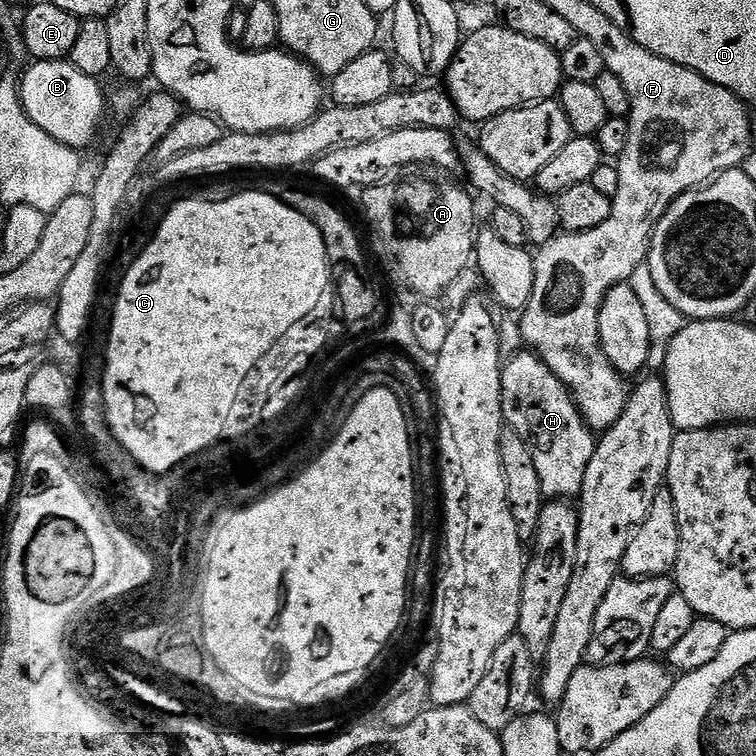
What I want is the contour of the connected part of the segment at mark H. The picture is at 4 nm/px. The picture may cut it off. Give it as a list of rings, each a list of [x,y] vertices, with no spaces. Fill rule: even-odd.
[[[521,350],[503,365],[500,374],[502,386],[502,414],[507,427],[514,429],[522,437],[522,442],[530,446],[530,454],[534,454],[534,467],[538,470],[538,482],[542,486],[545,498],[576,498],[582,490],[582,482],[586,478],[586,466],[590,466],[590,458],[594,458],[597,437],[582,418],[576,401],[568,388],[552,373],[550,366],[542,362],[531,350]]]

